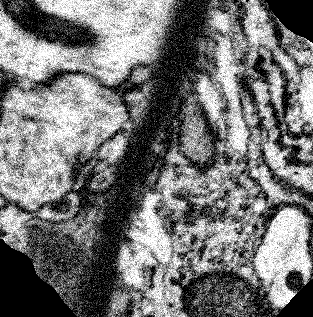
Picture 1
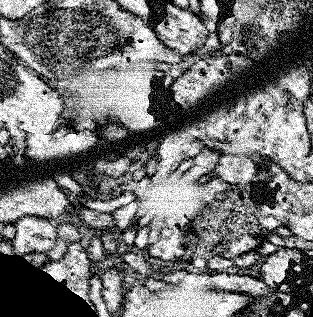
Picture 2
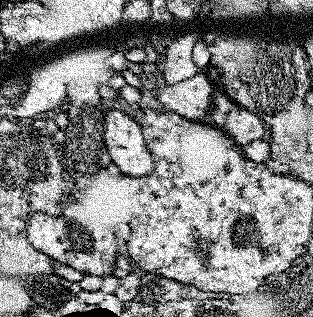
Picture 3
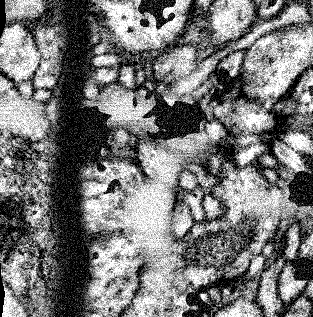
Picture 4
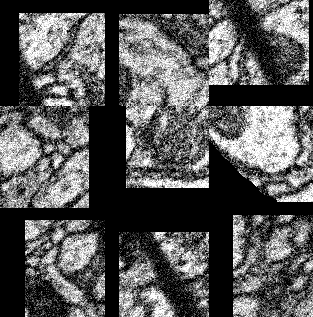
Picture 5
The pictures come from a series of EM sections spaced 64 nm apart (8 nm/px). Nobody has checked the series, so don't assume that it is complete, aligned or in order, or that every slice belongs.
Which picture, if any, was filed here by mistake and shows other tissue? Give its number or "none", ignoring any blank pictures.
1

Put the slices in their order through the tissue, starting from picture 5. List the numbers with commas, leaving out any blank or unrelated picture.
5, 4, 2, 3

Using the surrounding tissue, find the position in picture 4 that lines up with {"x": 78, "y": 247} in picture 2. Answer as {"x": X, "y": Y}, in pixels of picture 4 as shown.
{"x": 290, "y": 120}

